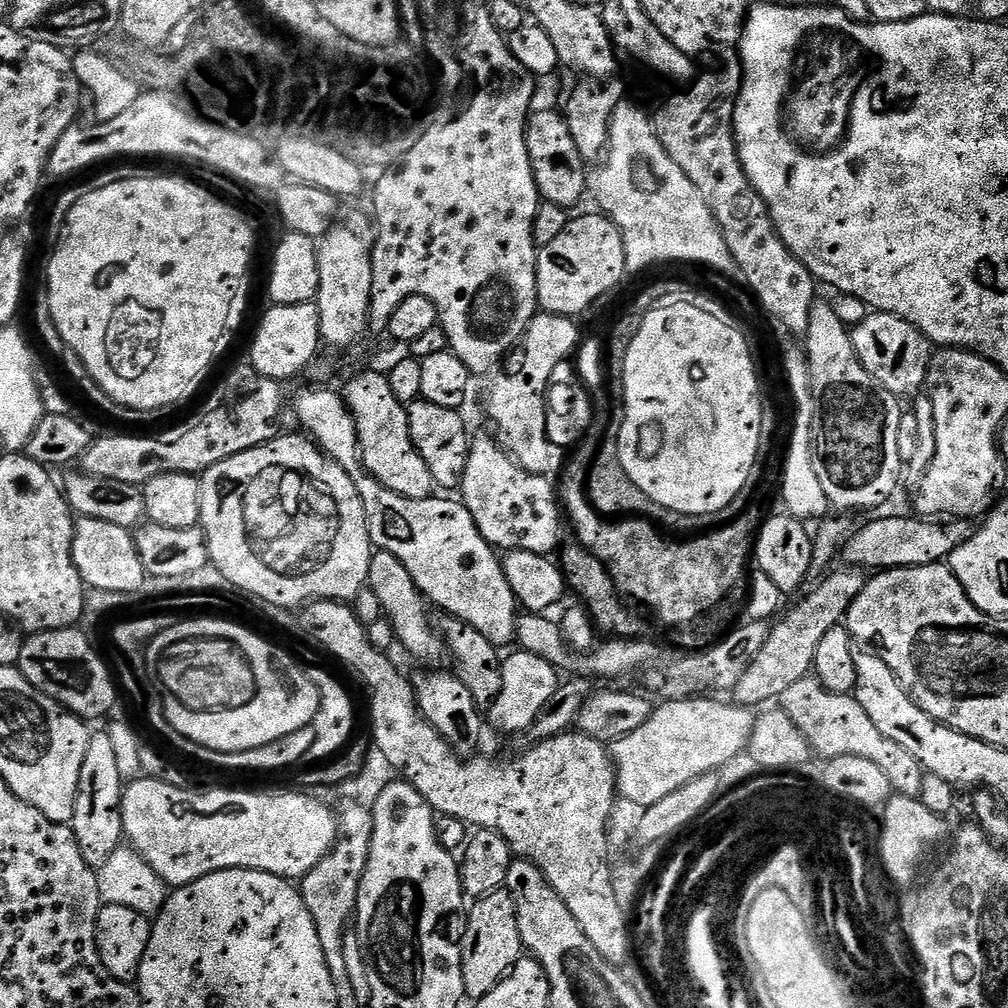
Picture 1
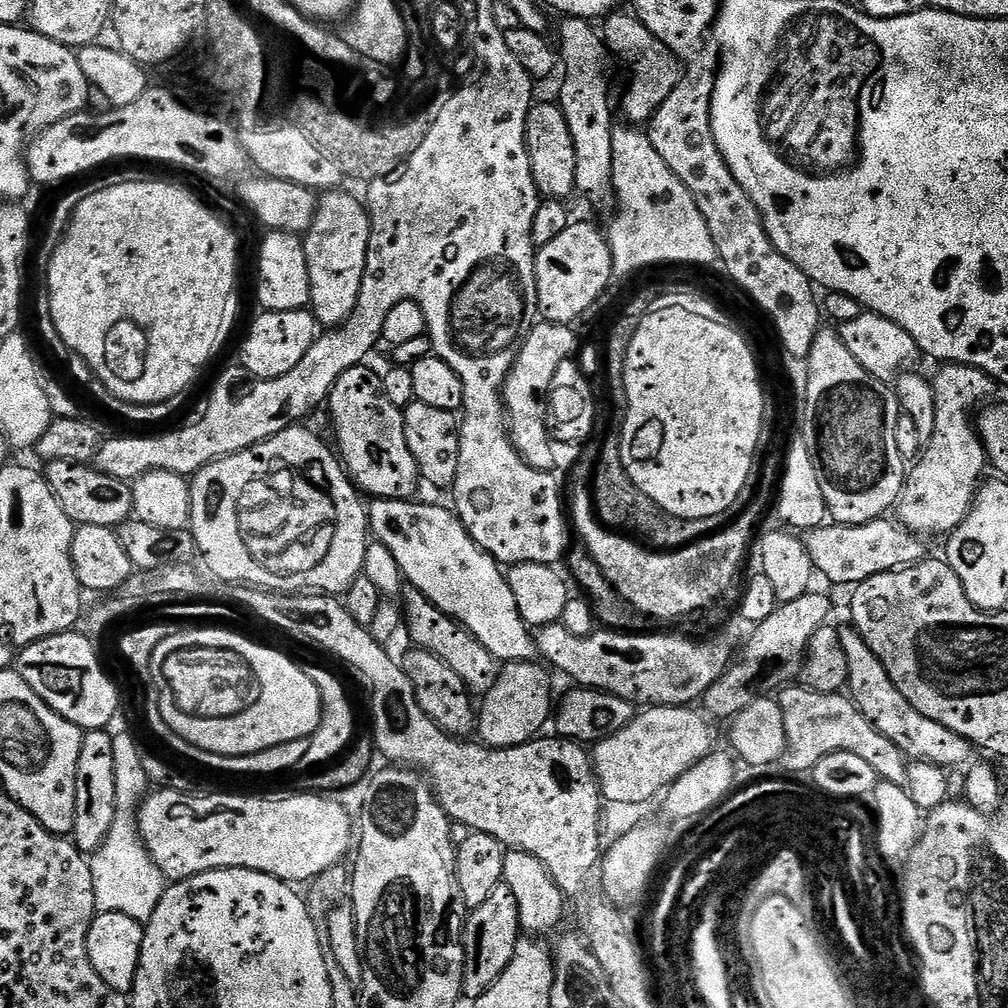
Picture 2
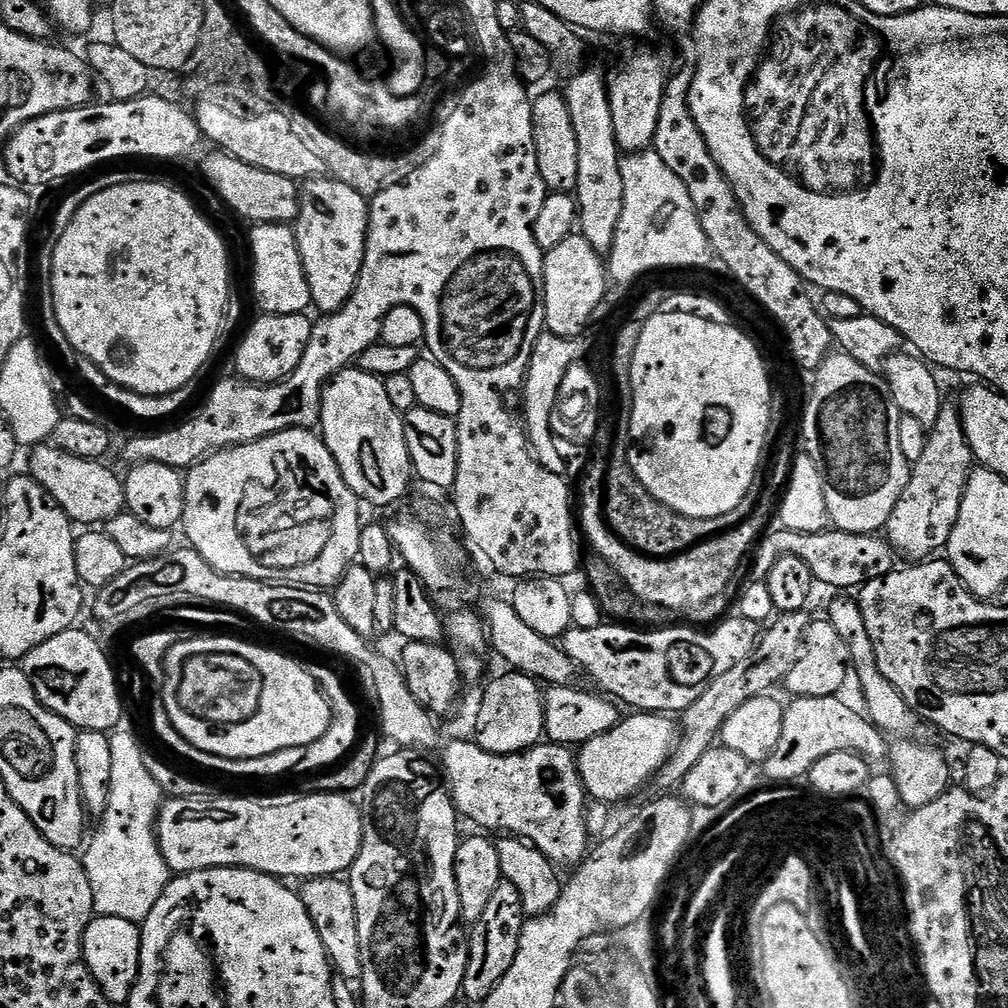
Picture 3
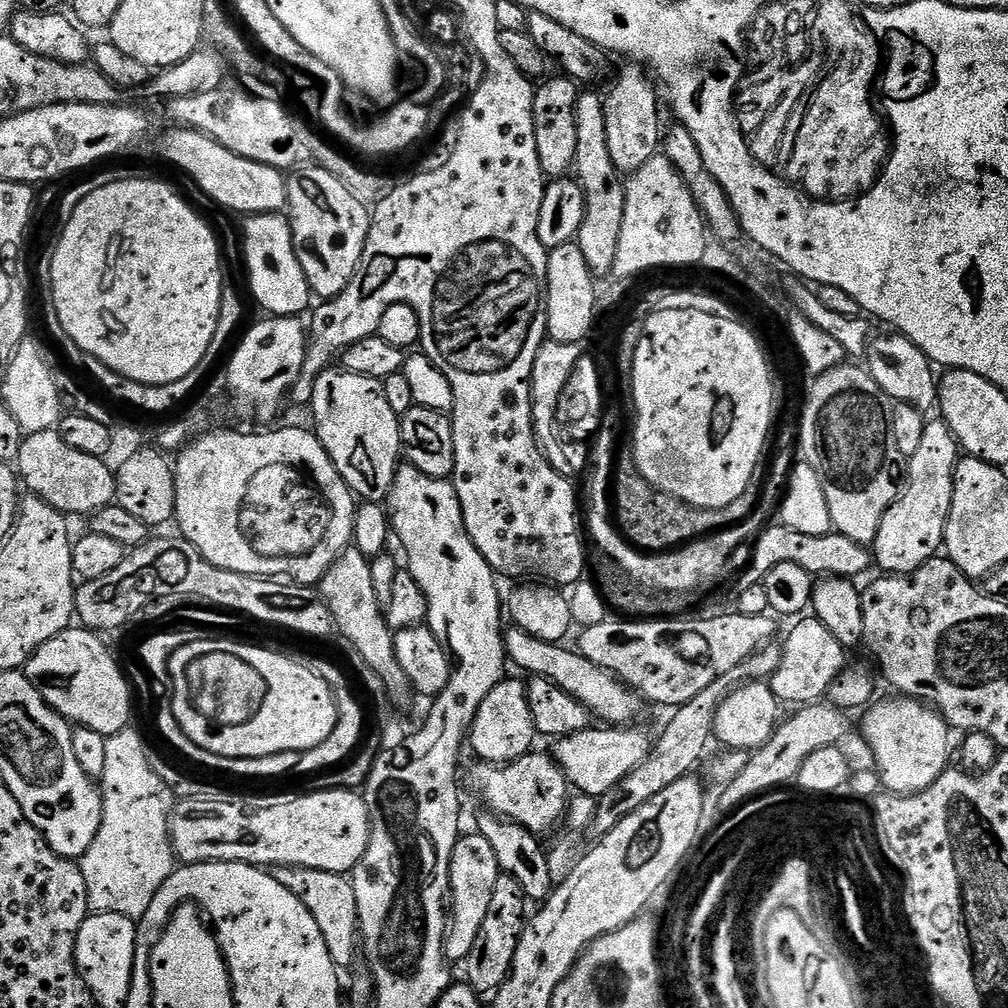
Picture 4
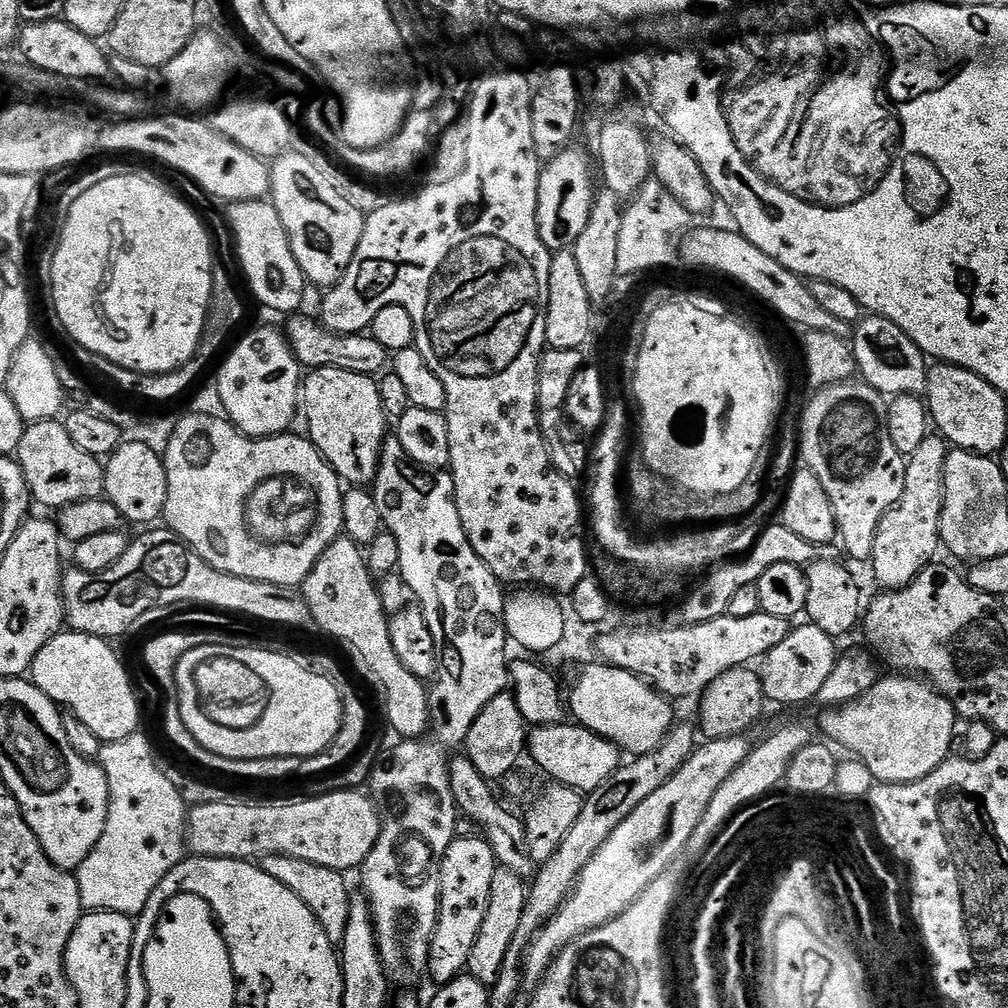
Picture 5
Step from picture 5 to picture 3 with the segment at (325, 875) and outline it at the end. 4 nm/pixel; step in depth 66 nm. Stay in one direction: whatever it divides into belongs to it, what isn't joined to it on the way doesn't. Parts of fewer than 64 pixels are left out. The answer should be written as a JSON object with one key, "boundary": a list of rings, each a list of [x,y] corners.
{"boundary":[[[316,876],[299,885],[298,895],[310,918],[316,923],[318,938],[322,938],[328,963],[349,982],[359,981],[362,974],[362,946],[358,946],[358,910],[354,910],[354,890],[351,883],[340,876]]]}

